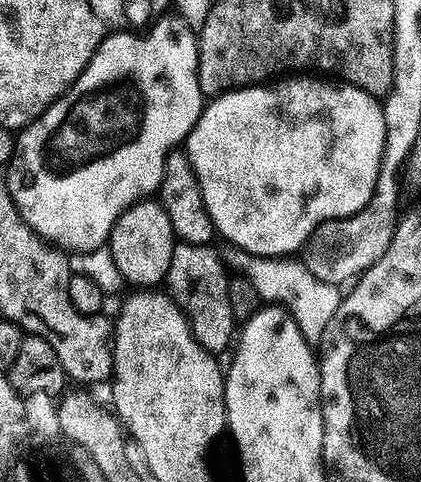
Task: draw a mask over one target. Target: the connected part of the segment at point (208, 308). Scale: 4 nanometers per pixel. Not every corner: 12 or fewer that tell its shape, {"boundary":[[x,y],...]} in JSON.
{"boundary":[[178,243],[167,292],[213,355],[233,344],[229,274],[212,247]]}

